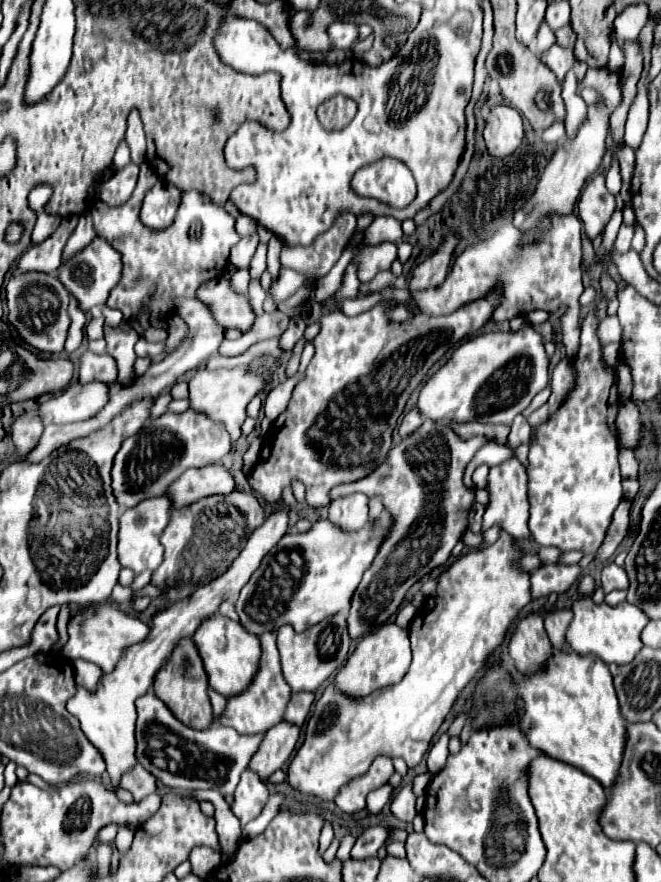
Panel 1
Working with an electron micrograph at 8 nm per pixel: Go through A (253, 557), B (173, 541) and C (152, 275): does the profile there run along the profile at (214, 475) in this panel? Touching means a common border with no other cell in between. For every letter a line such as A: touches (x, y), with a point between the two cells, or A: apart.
A: apart
B: touches (204, 497)
C: apart

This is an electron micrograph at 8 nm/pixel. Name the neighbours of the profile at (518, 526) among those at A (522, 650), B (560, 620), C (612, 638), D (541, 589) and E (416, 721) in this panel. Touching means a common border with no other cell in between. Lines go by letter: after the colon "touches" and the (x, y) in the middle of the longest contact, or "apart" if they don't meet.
A: apart
B: apart
C: apart
D: apart
E: touches (509, 535)

